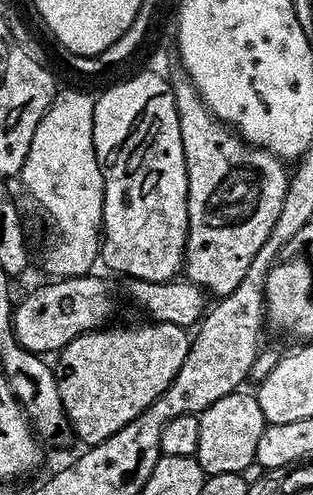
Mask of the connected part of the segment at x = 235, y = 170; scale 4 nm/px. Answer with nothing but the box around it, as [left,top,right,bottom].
[172,77,290,299]

